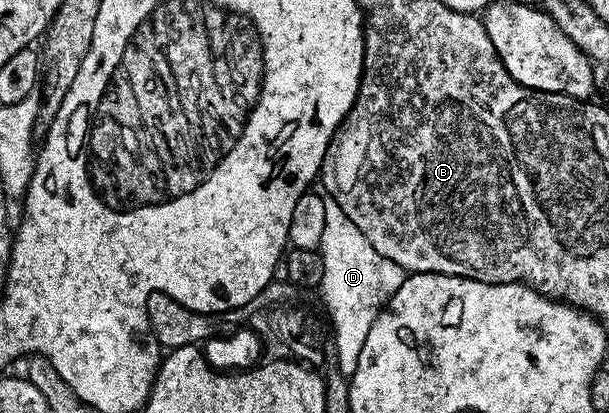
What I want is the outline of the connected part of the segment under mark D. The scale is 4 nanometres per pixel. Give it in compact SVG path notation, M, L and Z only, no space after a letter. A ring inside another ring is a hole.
M327 198L325 202L322 207L322 227L326 231L338 232L324 236L322 247L320 246L324 265L320 299L332 324L334 351L338 354L337 370L348 377L356 369L356 361L360 361L360 349L364 349L364 341L368 337L368 329L372 329L372 321L376 321L376 317L394 296L396 289L400 289L408 273L403 267L396 265L396 261L372 249L368 237L364 237L364 233L357 231L352 221L348 221L344 209L340 209L336 200Z

